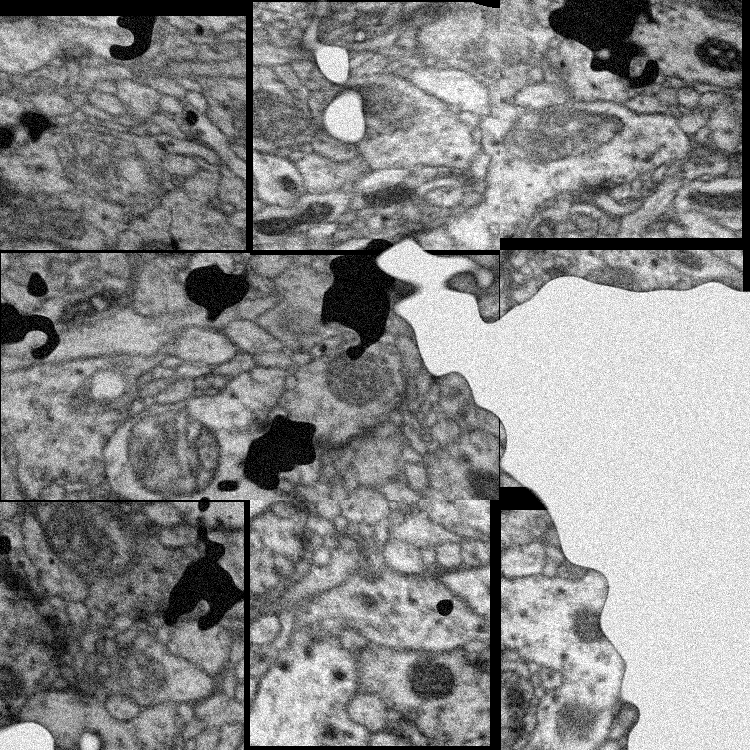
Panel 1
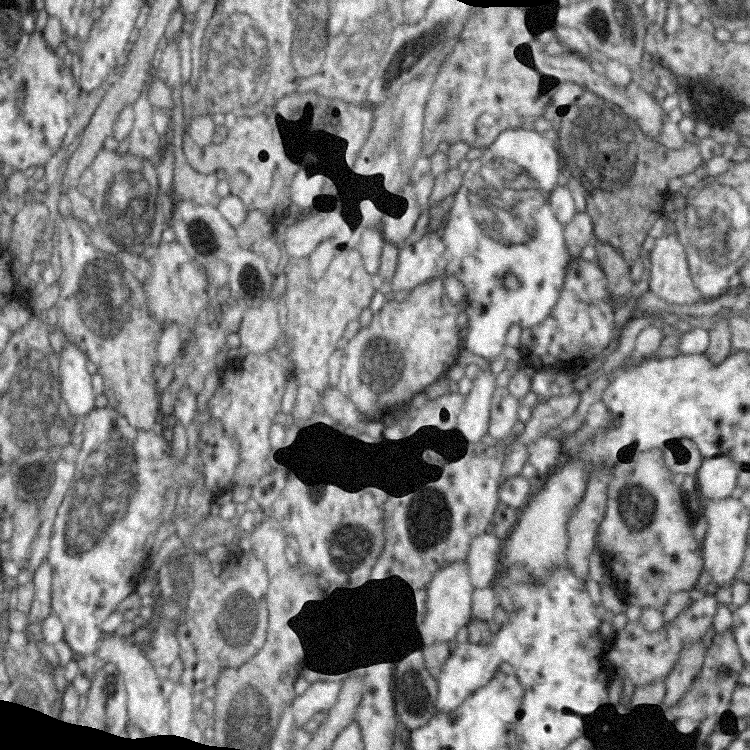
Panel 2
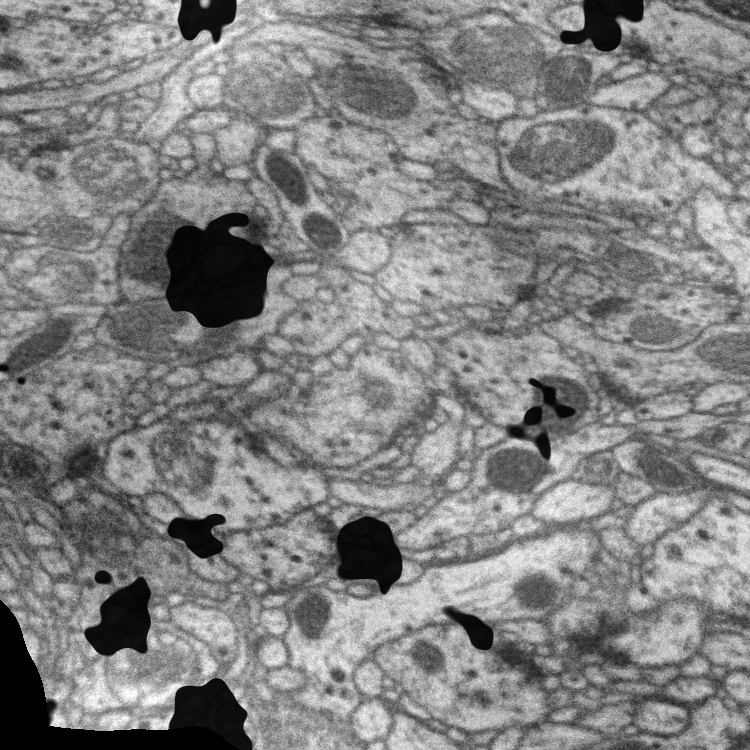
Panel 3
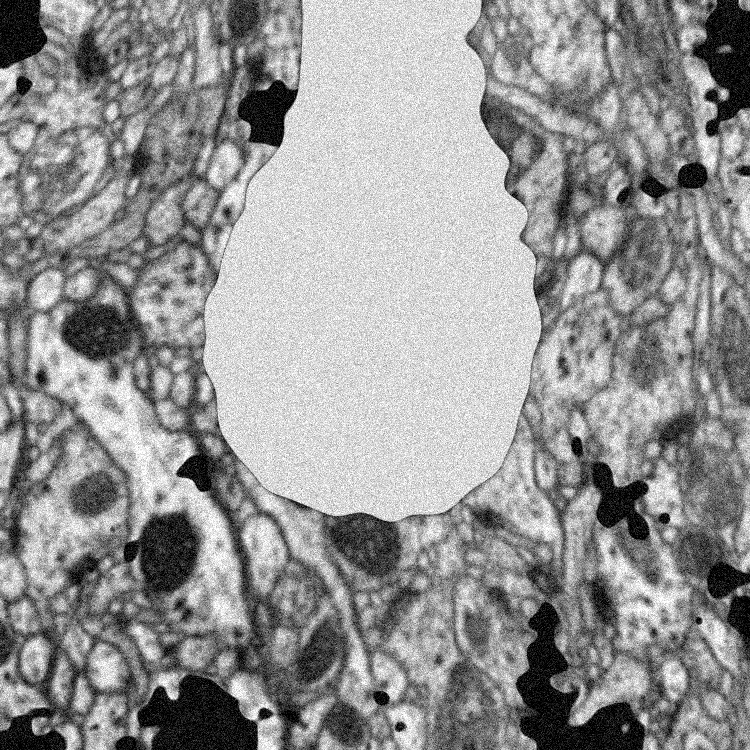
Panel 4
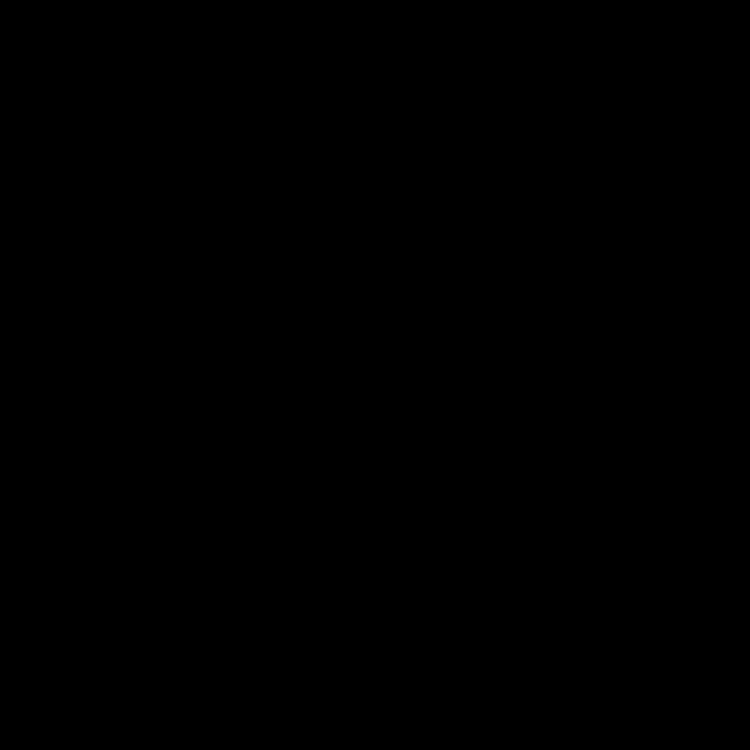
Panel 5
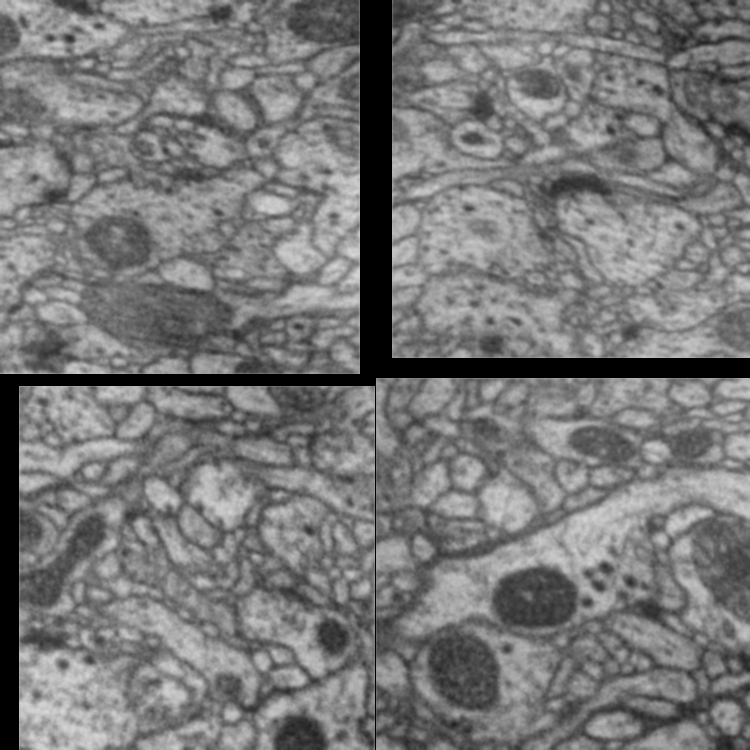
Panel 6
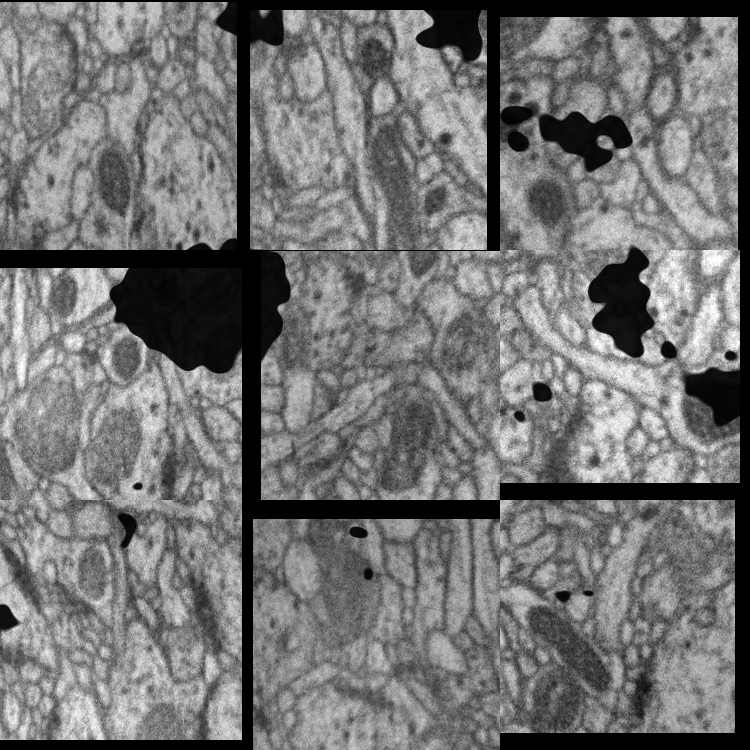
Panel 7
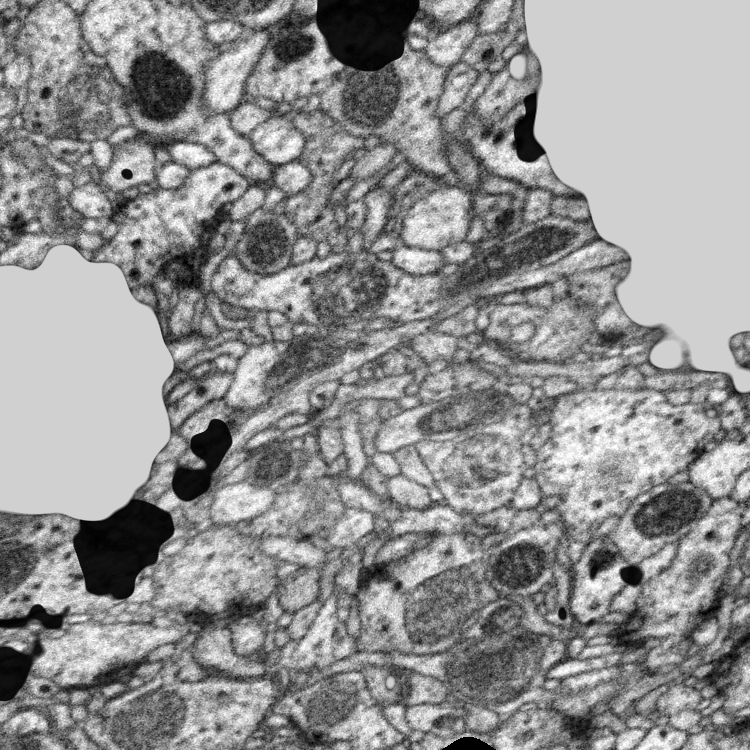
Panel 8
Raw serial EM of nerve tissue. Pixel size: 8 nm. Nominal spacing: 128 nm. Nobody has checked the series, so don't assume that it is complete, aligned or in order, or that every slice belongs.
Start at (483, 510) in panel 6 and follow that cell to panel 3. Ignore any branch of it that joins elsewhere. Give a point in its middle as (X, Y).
(567, 502)

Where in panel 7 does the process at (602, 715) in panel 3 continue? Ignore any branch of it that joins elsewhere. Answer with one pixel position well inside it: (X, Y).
(699, 173)

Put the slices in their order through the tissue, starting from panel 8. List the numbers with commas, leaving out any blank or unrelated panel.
8, 7, 6, 4, 3, 2, 1

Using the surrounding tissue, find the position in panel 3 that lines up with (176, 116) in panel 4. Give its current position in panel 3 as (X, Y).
(108, 557)

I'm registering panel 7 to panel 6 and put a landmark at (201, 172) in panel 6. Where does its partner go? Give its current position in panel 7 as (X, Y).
(177, 552)

